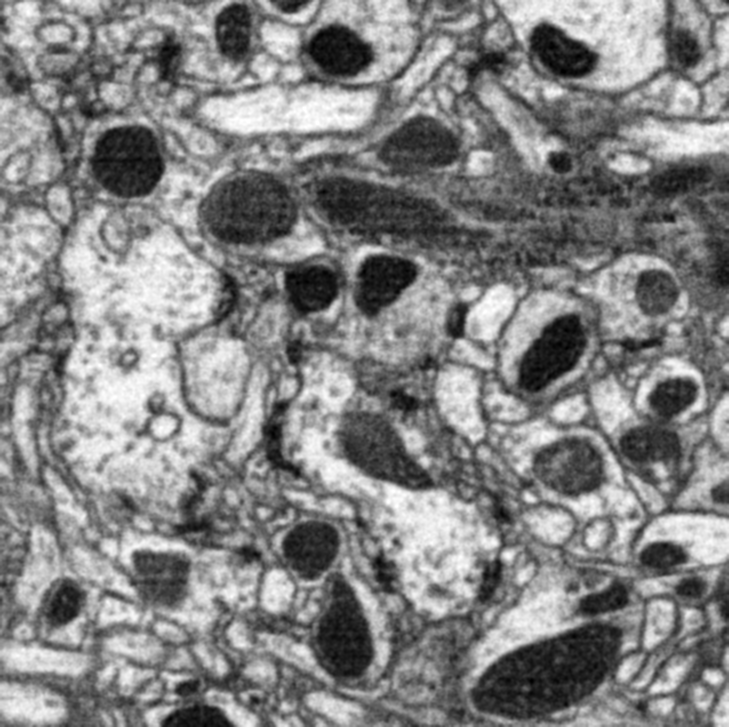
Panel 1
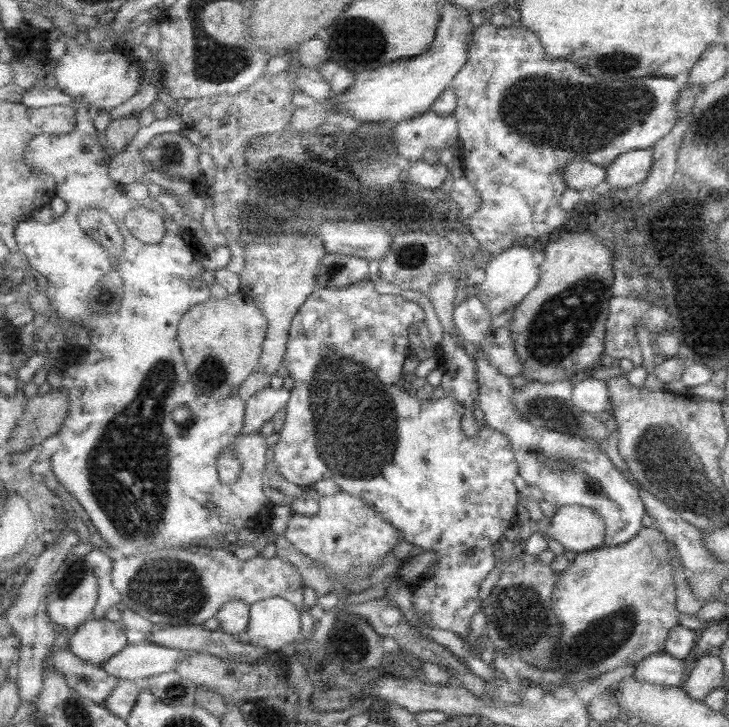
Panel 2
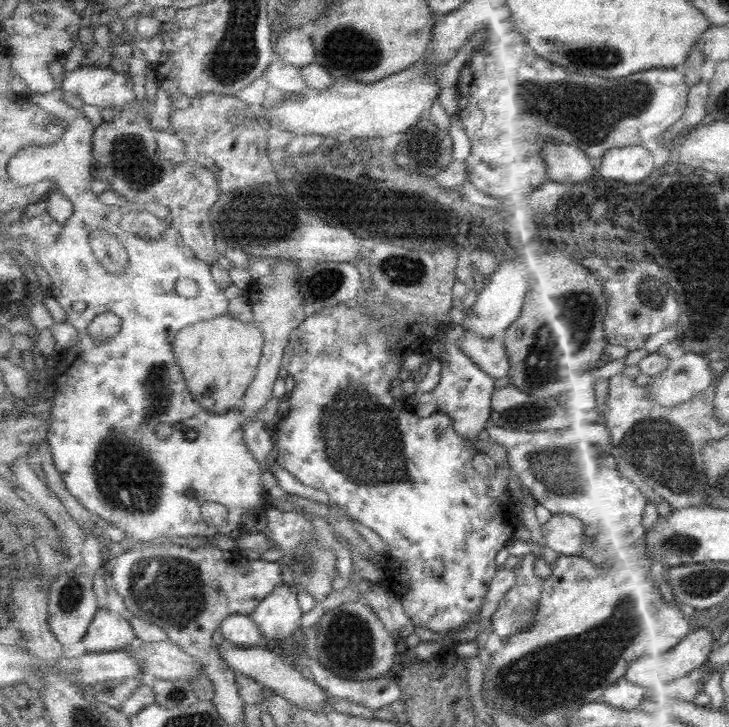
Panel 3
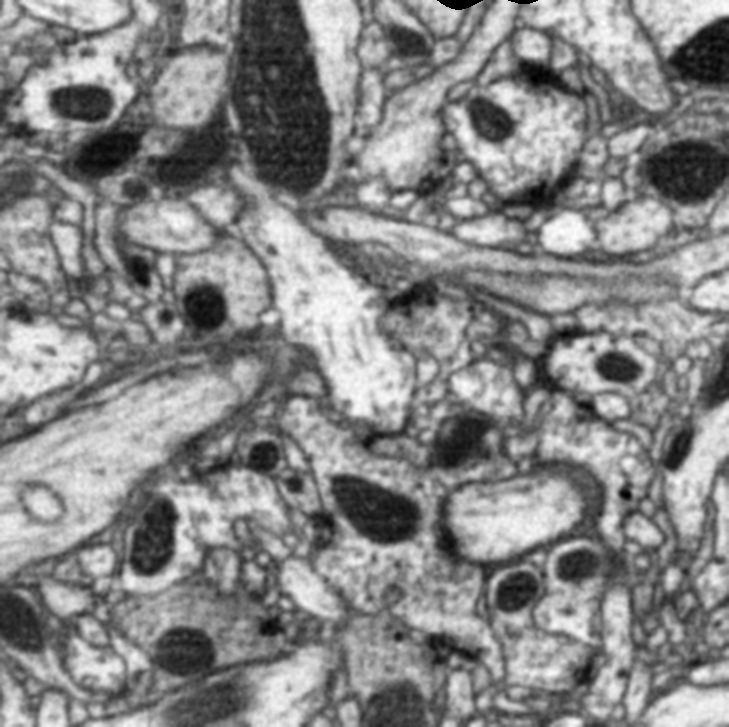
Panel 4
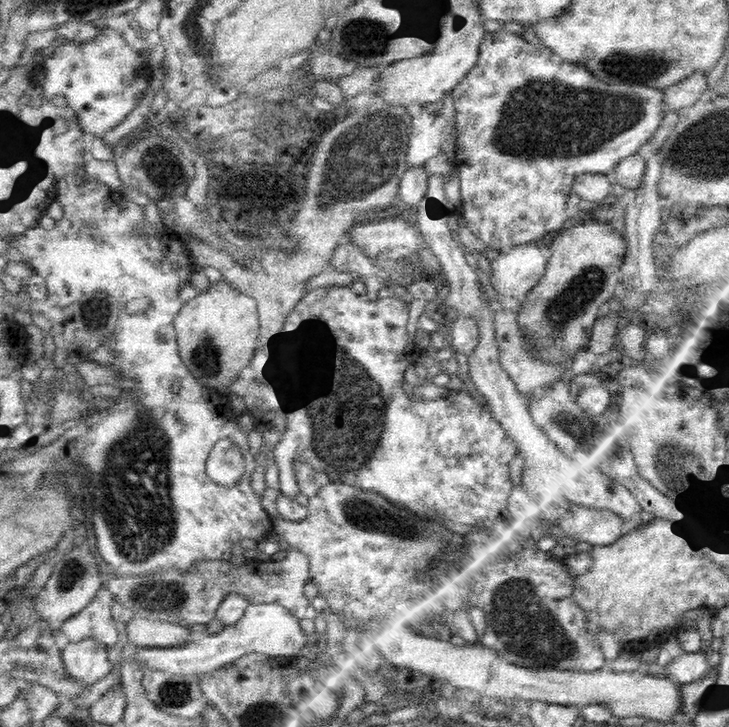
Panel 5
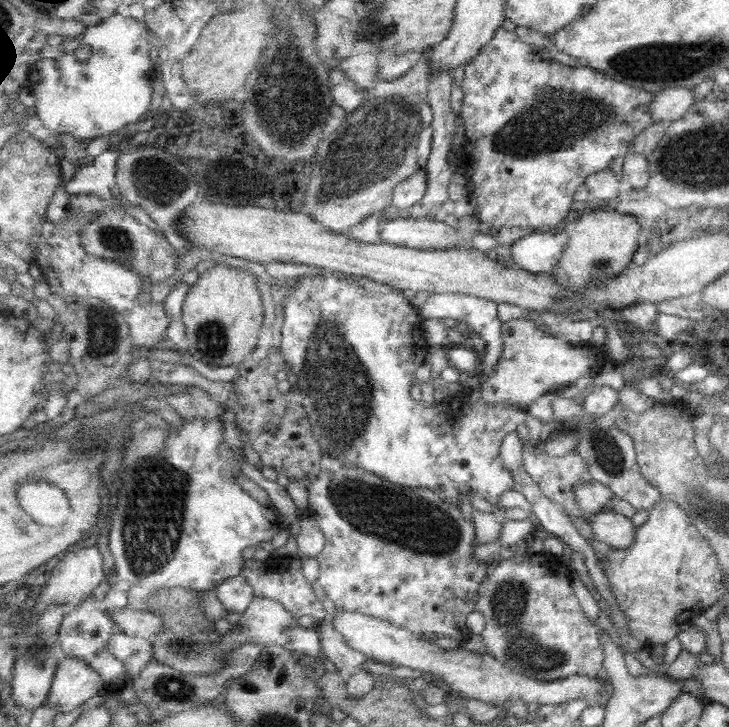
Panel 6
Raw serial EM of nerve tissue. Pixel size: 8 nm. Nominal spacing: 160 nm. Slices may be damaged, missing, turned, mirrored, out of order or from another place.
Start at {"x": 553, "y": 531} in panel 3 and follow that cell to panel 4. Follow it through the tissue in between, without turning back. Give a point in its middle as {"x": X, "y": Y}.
{"x": 638, "y": 528}

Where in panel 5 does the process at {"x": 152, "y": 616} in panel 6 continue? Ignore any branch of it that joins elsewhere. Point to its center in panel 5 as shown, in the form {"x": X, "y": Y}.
{"x": 142, "y": 633}

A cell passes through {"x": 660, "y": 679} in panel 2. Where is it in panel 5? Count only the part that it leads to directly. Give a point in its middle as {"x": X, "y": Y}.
{"x": 690, "y": 667}

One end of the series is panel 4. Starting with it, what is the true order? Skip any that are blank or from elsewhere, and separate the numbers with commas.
4, 6, 5, 2, 3, 1

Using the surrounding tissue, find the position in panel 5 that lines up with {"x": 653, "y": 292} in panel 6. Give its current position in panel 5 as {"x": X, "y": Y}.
{"x": 650, "y": 296}

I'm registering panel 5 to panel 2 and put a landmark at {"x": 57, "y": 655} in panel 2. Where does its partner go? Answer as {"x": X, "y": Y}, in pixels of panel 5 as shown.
{"x": 54, "y": 659}

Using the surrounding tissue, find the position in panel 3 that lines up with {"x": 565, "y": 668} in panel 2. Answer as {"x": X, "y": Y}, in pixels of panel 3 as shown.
{"x": 566, "y": 673}

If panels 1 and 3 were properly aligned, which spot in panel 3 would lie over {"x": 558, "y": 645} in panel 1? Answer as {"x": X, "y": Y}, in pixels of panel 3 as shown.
{"x": 559, "y": 650}

